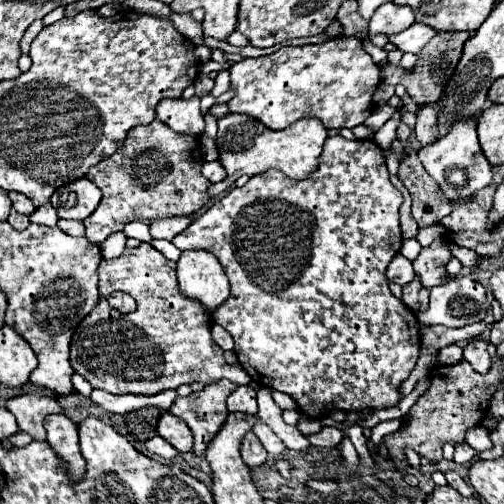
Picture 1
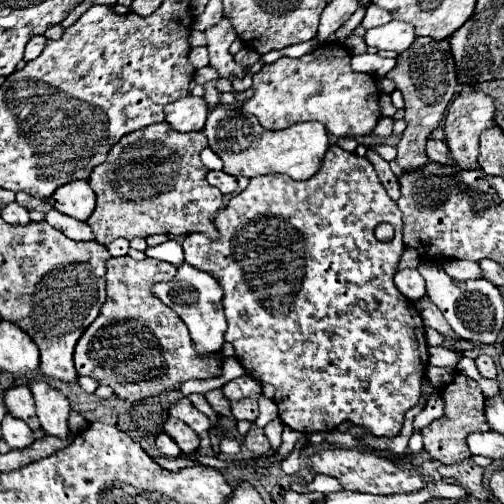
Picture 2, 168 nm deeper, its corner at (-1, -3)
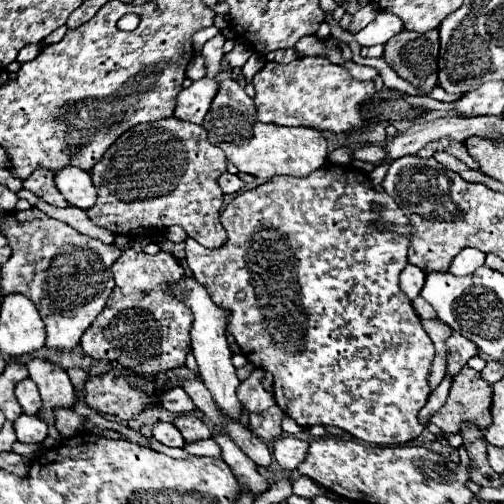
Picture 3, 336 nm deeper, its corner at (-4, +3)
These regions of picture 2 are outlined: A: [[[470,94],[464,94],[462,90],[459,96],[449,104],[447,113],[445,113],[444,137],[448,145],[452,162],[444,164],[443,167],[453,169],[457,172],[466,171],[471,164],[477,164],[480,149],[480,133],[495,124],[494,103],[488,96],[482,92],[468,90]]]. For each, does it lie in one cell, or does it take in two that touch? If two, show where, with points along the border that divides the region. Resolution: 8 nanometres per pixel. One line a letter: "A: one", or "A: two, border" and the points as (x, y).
A: one

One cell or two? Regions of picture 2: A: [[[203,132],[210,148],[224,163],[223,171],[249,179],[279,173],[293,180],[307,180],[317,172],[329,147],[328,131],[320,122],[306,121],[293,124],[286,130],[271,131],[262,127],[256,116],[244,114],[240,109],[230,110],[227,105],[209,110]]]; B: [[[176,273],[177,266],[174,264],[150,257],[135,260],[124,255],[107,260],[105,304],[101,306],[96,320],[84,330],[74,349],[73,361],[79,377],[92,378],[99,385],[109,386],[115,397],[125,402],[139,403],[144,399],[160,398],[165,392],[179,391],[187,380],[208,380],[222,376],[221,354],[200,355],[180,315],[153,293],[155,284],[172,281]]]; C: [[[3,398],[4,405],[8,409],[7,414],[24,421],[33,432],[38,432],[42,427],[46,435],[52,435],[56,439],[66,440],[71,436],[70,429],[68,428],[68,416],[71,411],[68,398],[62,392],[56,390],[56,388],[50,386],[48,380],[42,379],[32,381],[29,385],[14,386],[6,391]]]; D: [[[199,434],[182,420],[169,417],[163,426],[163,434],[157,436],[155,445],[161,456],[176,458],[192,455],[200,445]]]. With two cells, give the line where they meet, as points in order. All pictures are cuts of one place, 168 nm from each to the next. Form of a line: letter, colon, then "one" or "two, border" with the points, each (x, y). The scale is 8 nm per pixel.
A: one
B: one
C: two, border (29, 385), (33, 396), (35, 414), (41, 426)
D: two, border (163, 433), (176, 444), (183, 454)

